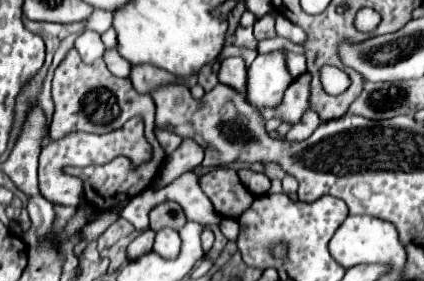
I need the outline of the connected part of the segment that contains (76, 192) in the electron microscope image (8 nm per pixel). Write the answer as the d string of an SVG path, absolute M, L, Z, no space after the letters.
M135 116L123 124L123 128L113 130L109 134L87 134L73 132L61 140L51 140L39 155L38 181L41 194L50 202L63 206L79 206L84 198L83 183L74 176L65 173L67 166L91 166L99 162L109 162L115 156L125 154L133 166L141 166L151 158L151 144L143 136L143 118Z

